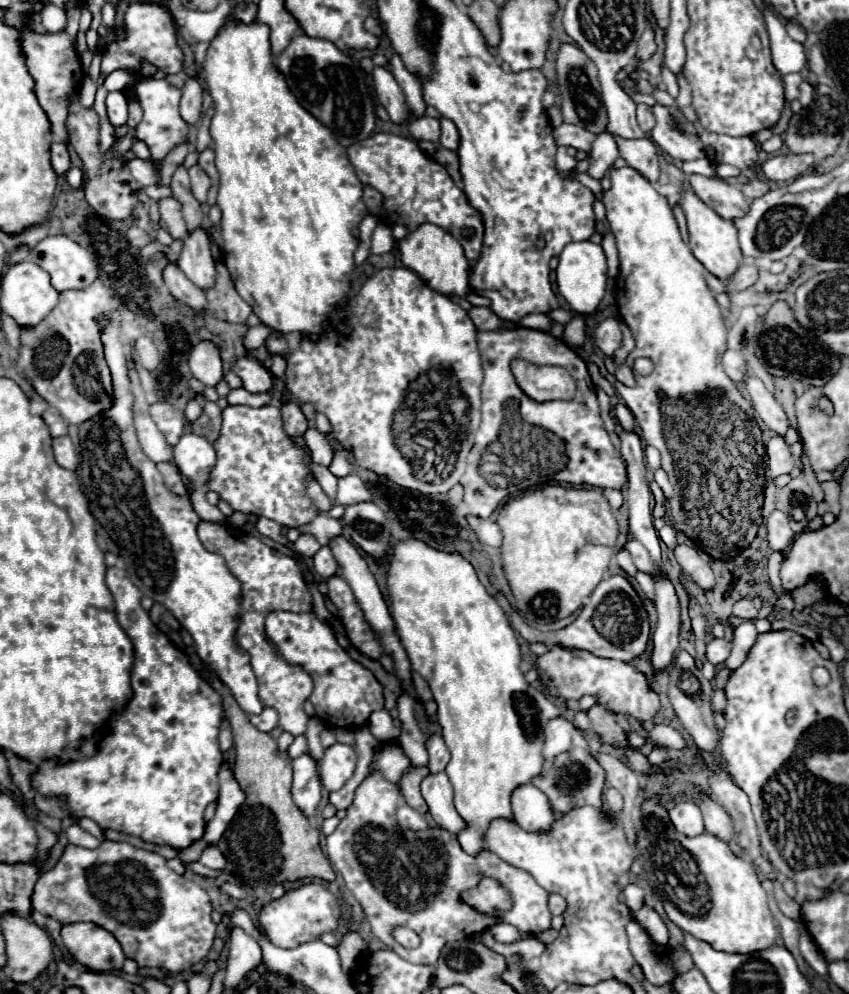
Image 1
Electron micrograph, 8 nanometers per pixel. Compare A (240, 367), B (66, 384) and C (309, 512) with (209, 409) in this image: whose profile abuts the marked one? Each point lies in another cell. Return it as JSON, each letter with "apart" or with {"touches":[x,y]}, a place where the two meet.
{"A":"apart","B":"apart","C":{"touches":[220,426]}}

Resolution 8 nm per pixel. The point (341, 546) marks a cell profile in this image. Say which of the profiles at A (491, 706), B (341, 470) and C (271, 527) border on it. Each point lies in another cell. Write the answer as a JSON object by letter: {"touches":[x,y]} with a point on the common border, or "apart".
{"A":{"touches":[398,636]},"B":"apart","C":"apart"}

